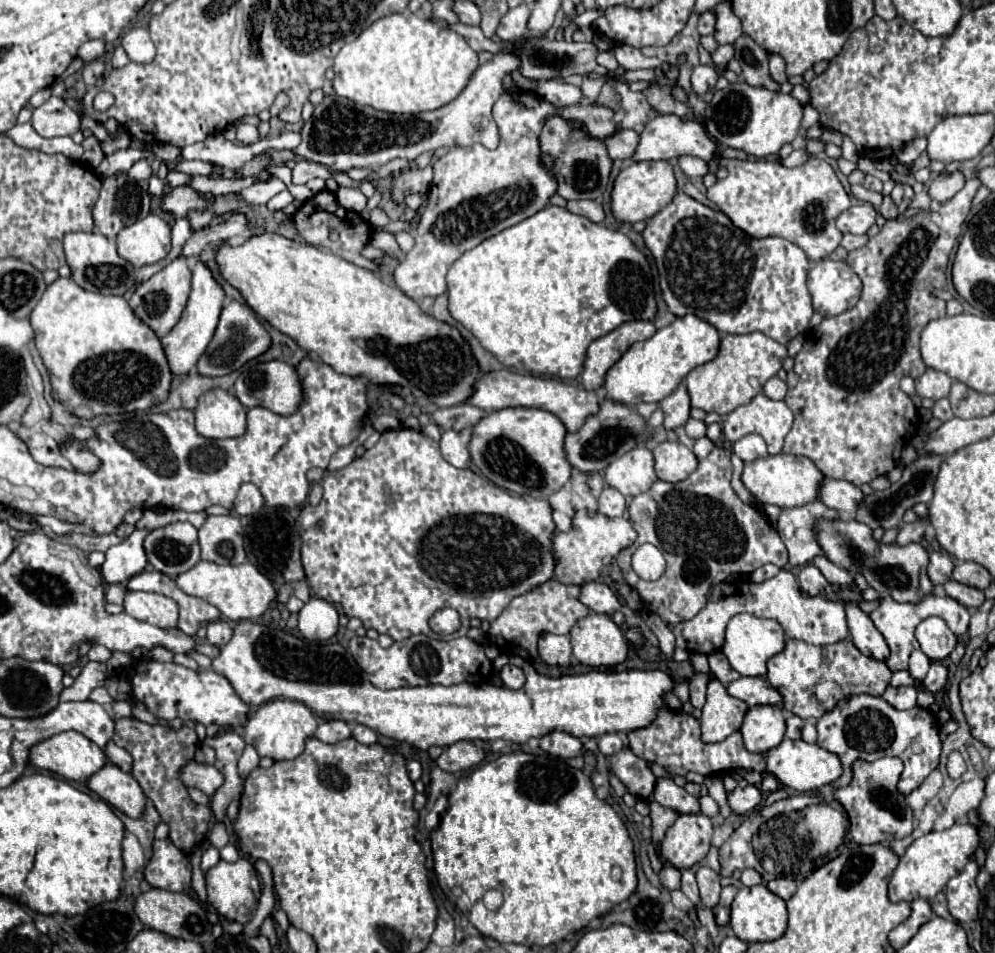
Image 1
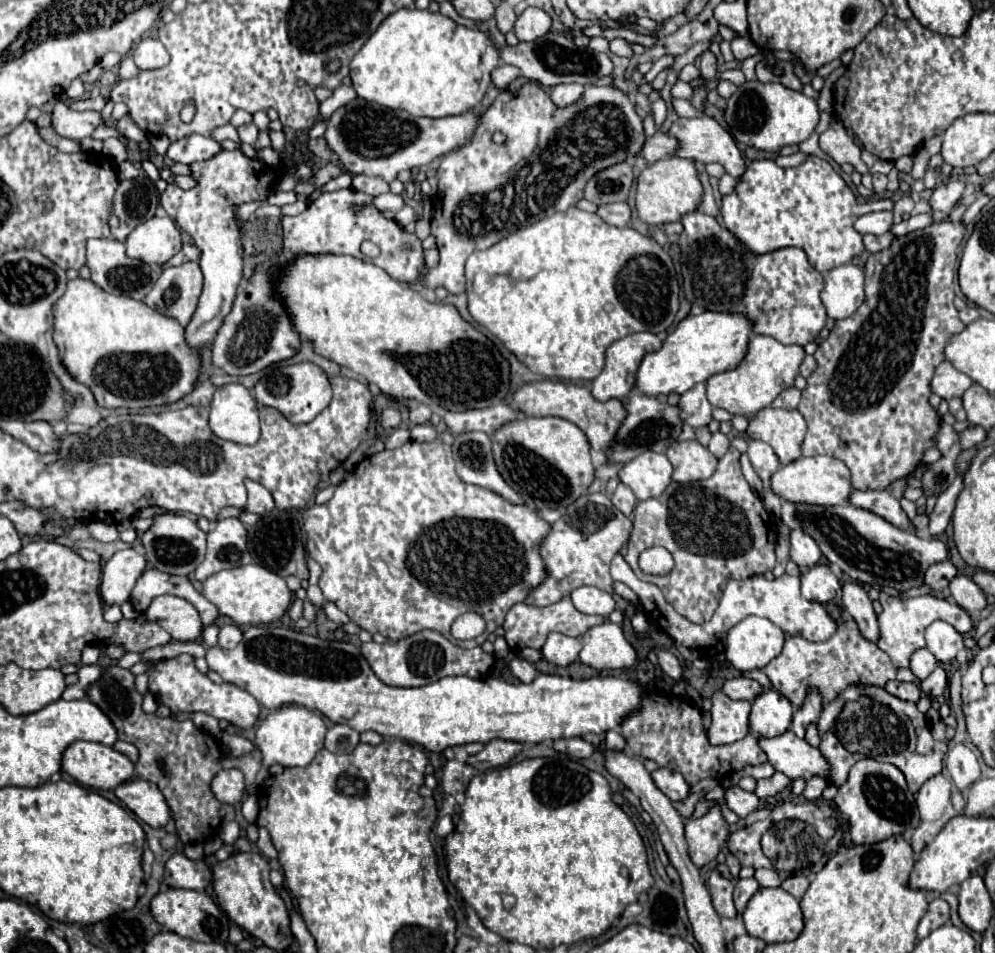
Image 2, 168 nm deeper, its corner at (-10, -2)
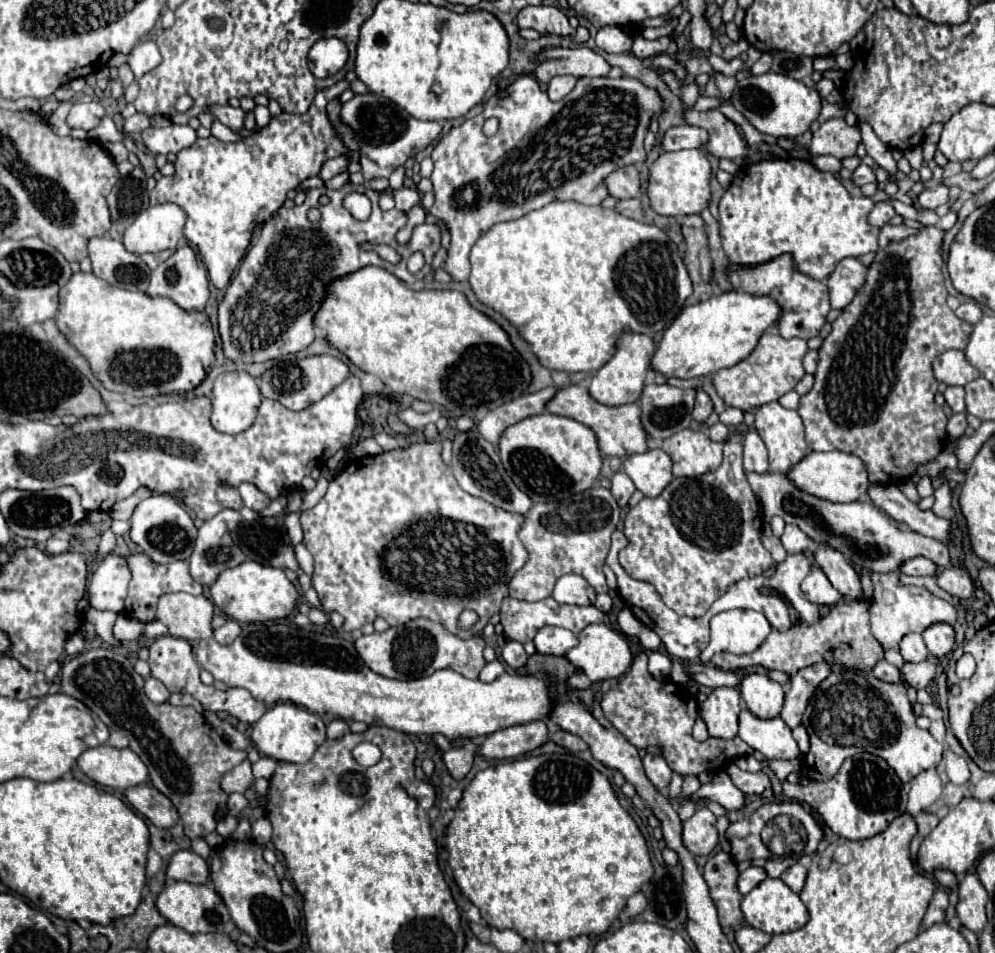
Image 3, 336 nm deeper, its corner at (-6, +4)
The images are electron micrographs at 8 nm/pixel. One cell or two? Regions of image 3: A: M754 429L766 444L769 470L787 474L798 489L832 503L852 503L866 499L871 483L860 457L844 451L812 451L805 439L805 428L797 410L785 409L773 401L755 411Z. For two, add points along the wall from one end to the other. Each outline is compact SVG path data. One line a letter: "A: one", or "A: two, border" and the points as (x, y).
A: two, border (810, 449), (798, 461), (786, 473)

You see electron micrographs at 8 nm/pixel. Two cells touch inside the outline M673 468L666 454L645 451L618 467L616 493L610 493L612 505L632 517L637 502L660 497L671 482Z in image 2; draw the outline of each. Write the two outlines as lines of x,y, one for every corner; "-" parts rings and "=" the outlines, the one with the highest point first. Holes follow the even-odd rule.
645,451
618,467
617,481
628,486
640,502
660,497
671,482
672,473
666,454
=
618,482
616,485
618,486
616,493
614,495
610,493
612,505
622,514
632,517
633,511
637,506
636,496
624,483

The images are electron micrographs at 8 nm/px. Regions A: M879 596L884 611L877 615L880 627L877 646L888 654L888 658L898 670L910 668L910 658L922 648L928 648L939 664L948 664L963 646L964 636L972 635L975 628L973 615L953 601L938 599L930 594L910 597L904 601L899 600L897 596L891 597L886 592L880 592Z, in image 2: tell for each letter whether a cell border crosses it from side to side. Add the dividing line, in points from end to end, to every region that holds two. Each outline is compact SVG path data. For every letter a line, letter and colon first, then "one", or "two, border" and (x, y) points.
A: two, border (965, 635), (949, 622), (937, 619), (924, 631), (924, 640), (927, 647)

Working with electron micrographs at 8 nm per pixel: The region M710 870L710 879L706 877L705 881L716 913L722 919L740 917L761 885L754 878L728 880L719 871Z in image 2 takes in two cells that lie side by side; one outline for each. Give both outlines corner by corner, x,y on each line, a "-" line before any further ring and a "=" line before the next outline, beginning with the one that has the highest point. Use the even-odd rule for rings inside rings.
710,869
710,879
706,877
706,886
712,898
716,913
722,919
734,919
737,911
733,903
734,880
725,879
719,871
=
744,878
735,881
733,891
733,903
735,905
737,916
740,917
746,909
746,904
752,898
752,895
761,888
754,878

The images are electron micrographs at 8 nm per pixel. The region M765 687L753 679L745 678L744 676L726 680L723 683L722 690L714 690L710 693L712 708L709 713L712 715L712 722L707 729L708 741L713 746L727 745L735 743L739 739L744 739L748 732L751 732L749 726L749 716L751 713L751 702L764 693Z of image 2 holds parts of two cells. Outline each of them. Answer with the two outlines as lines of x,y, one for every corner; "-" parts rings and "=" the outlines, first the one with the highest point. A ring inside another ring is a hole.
744,676
726,680
723,690
730,699
754,702
754,699
764,693
765,687
753,679
=
724,690
710,693
712,722
707,729
708,741
713,746
735,743
744,739
748,732
751,702
730,699

